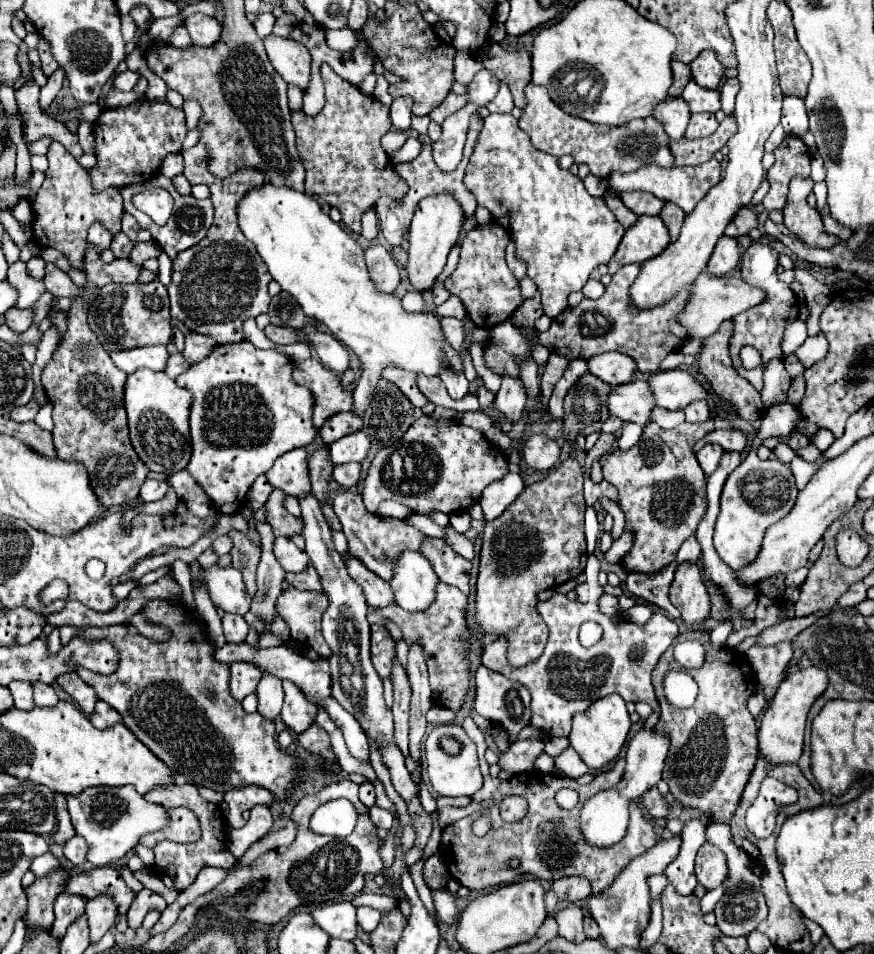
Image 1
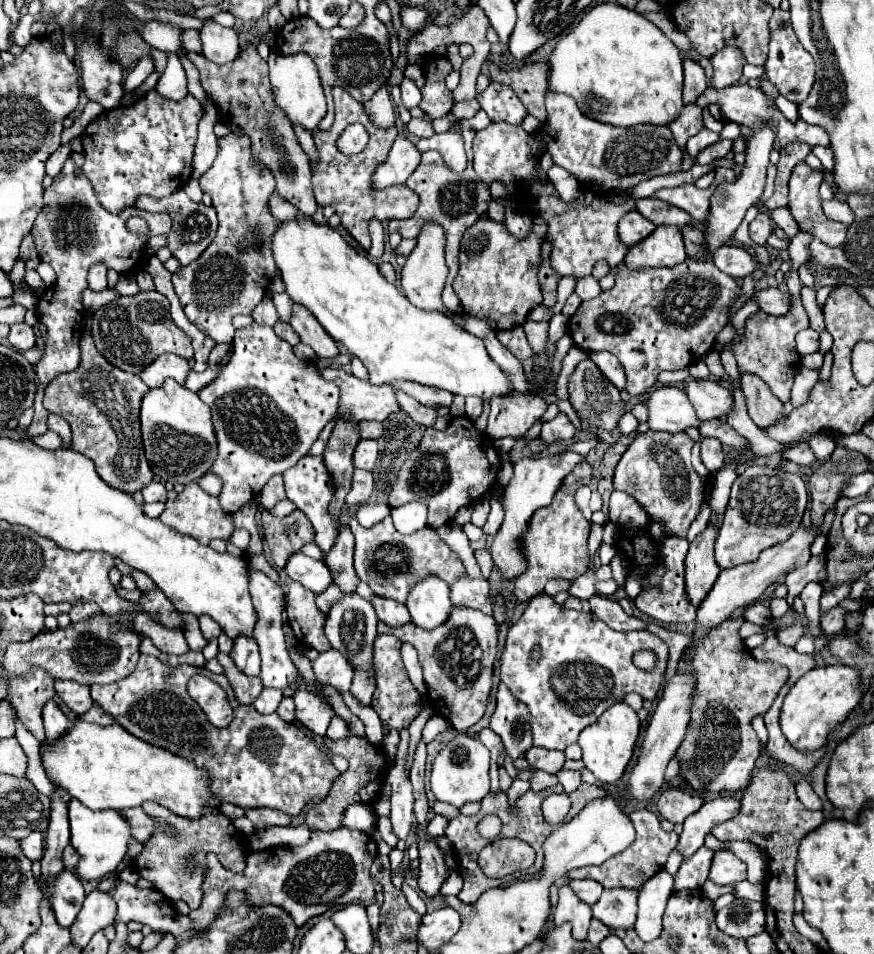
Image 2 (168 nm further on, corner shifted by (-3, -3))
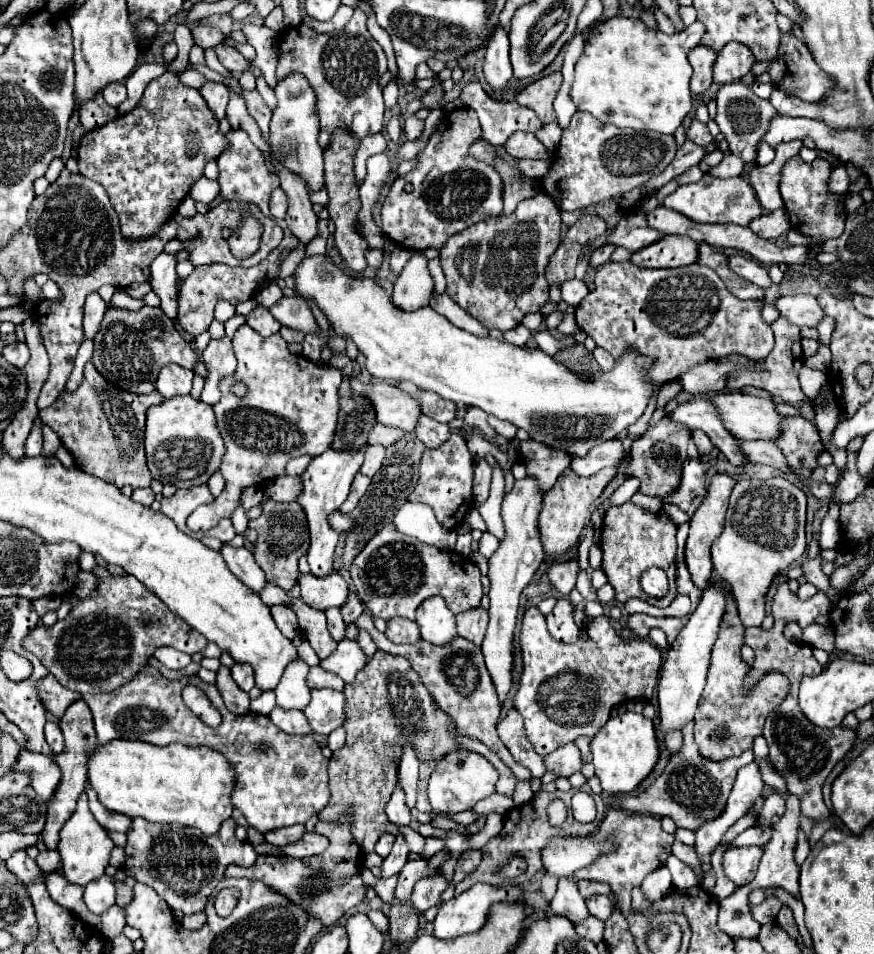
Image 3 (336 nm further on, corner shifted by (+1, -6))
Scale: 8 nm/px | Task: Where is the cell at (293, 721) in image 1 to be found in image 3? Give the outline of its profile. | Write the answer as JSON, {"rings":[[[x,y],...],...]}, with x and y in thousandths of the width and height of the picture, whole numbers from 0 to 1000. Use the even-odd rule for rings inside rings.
{"rings":[[[356,723],[356,734],[347,742],[347,748],[360,769],[374,771],[379,765],[395,757],[395,732],[383,723]]]}

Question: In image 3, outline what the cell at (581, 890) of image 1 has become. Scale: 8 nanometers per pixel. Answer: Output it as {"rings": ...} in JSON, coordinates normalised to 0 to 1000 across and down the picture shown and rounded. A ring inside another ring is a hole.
{"rings":[[[662,922],[660,925],[660,931],[665,935],[665,939],[672,943],[674,939],[681,939],[681,937],[697,937],[697,929],[695,927],[688,927],[688,925],[676,925],[676,922]]]}

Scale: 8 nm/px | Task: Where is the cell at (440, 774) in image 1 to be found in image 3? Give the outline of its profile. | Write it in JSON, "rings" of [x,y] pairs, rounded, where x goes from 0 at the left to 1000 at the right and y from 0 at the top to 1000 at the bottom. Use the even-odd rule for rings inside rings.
{"rings":[[[521,786],[516,790],[511,790],[495,807],[493,816],[491,816],[491,824],[489,824],[489,832],[491,832],[491,841],[495,851],[530,851],[530,849],[539,849],[548,839],[562,834],[566,830],[566,820],[569,820],[571,811],[569,807],[562,803],[562,799],[543,788],[537,786]]]}

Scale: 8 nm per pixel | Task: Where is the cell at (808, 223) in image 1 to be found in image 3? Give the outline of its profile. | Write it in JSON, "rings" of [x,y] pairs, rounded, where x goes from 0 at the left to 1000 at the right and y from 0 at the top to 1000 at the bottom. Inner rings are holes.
{"rings":[[[910,164],[896,174],[894,195],[891,195],[898,220],[905,231],[905,239],[937,254],[946,249],[960,249],[960,245],[965,245],[965,233],[967,233],[967,226],[958,224],[960,208],[946,201],[949,182],[951,182],[951,170],[946,166],[932,166],[928,172],[921,172],[914,164]]]}

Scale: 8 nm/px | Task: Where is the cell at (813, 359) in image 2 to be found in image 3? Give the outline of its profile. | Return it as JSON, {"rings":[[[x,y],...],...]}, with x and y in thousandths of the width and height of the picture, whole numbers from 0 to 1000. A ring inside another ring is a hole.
{"rings":[[[919,382],[916,388],[914,388],[914,400],[916,400],[916,409],[921,411],[921,415],[930,419],[935,415],[937,407],[946,400],[946,394],[942,390],[930,388],[930,386],[926,386],[926,384]]]}

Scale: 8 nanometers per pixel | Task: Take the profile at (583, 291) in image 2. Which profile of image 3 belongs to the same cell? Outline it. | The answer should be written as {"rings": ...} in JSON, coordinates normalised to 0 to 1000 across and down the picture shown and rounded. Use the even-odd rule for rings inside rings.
{"rings":[[[649,294],[642,298],[642,308],[644,308],[644,314],[658,323],[674,308],[674,302],[667,294]]]}

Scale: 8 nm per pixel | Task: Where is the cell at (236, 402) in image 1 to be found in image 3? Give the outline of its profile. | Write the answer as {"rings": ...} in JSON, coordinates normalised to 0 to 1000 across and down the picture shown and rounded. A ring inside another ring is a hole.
{"rings":[[[283,340],[269,348],[267,365],[271,371],[271,388],[267,394],[253,398],[253,419],[244,423],[248,447],[260,470],[253,484],[257,514],[241,528],[228,530],[216,541],[214,551],[221,558],[237,558],[253,543],[262,543],[273,530],[280,512],[299,509],[310,501],[324,499],[331,482],[347,476],[370,476],[383,455],[388,432],[386,409],[392,398],[386,386],[367,386],[342,371],[333,371],[319,350],[303,354]],[[271,400],[280,403],[280,415],[267,413]]]}

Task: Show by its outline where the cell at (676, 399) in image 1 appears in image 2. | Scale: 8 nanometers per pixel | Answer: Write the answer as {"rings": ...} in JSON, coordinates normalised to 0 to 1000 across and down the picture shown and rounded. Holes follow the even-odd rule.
{"rings":[[[788,399],[784,404],[784,410],[800,435],[800,439],[825,439],[832,437],[839,431],[841,418],[839,412],[830,406],[825,406],[818,399]]]}

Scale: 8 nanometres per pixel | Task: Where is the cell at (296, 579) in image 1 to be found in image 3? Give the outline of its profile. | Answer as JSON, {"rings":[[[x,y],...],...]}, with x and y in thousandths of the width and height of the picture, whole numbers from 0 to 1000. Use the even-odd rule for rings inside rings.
{"rings":[[[379,637],[372,642],[374,646],[374,656],[376,656],[376,662],[379,667],[388,673],[390,667],[392,667],[392,648],[390,648],[390,639],[388,637]]]}

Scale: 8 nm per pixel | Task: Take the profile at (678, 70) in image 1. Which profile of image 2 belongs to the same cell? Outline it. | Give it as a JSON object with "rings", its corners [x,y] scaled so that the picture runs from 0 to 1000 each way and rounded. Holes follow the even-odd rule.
{"rings":[[[786,62],[781,66],[784,70],[784,91],[781,91],[781,108],[788,110],[788,108],[795,108],[797,102],[809,93],[809,87],[807,87],[807,74],[800,66]]]}

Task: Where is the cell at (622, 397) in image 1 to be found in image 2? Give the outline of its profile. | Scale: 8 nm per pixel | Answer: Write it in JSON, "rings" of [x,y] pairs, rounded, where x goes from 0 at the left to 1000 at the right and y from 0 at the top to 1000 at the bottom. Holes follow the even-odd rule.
{"rings":[[[754,406],[740,412],[743,427],[743,448],[749,452],[779,454],[788,448],[800,448],[802,439],[797,437],[786,412],[781,406]]]}

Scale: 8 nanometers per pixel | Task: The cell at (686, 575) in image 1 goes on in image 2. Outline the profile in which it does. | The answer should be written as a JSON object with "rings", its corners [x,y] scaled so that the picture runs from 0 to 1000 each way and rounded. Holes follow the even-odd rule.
{"rings":[[[809,550],[788,571],[788,580],[784,584],[784,607],[786,607],[786,624],[791,632],[800,634],[809,619],[814,619],[820,603],[823,592],[816,586],[816,569],[820,565],[820,552]]]}

